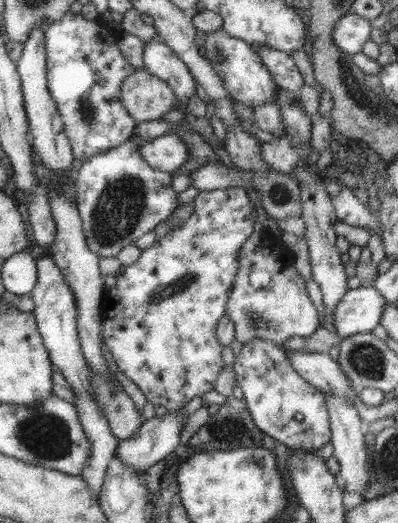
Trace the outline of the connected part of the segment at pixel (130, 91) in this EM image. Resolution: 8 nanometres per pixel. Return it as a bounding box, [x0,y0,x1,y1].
[120,70,176,123]

